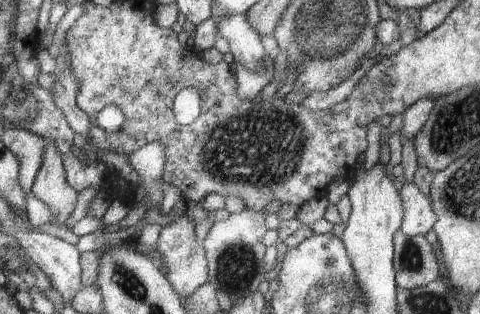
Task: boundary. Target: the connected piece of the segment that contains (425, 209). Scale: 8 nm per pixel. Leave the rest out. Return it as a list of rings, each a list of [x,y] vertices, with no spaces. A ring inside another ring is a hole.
[[[404,182],[400,193],[404,201],[401,230],[412,237],[427,234],[438,219],[431,196],[427,196],[414,182]]]

